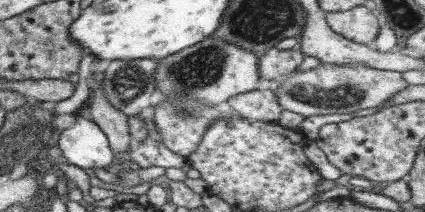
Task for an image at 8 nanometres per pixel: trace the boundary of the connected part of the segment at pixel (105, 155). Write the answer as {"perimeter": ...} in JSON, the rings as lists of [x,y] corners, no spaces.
{"perimeter":[[[78,117],[72,127],[62,130],[59,134],[62,158],[72,165],[93,170],[94,167],[104,169],[114,161],[115,155],[109,144],[107,135],[88,117]]]}

